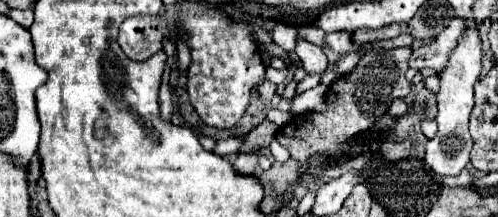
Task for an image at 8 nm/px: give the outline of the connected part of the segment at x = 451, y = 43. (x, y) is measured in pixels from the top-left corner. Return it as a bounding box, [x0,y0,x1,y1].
[409,18,467,74]

